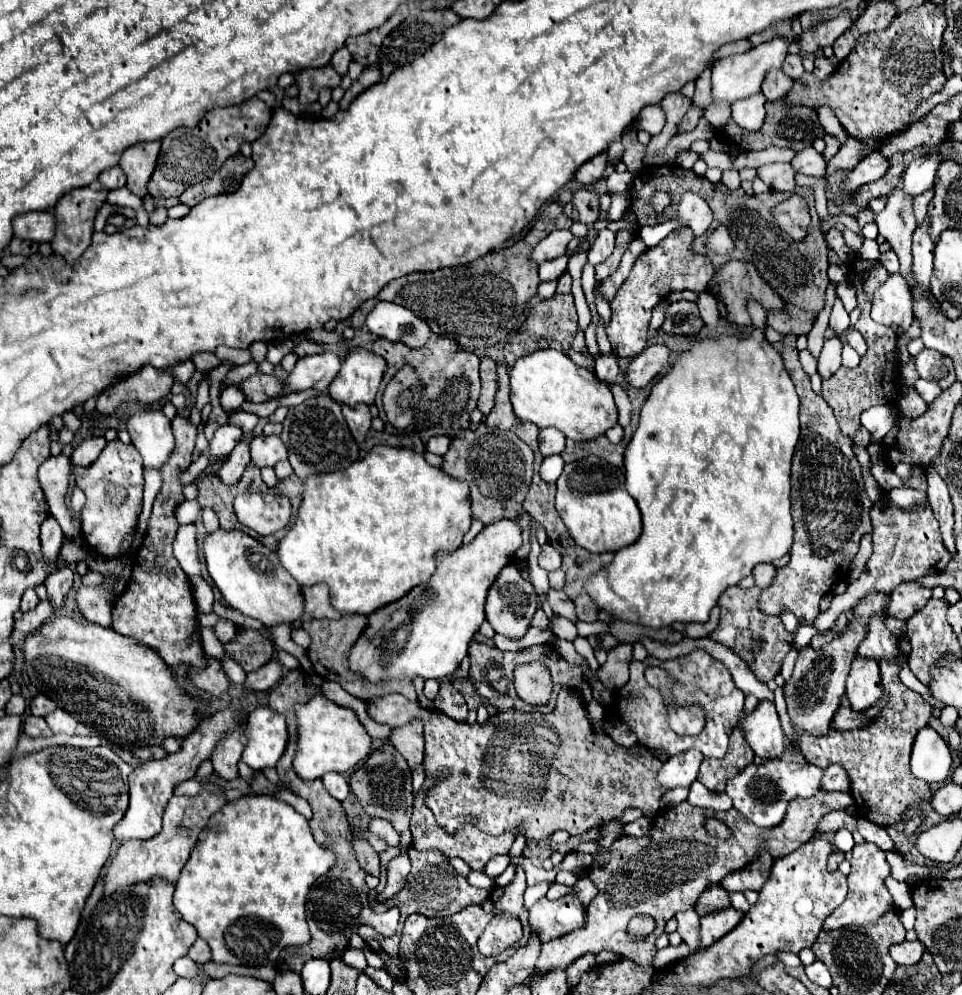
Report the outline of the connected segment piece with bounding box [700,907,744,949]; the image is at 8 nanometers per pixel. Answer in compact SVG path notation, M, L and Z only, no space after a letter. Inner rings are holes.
M724 909L710 913L708 917L702 917L702 927L700 927L700 949L710 947L718 939L722 939L730 929L734 929L742 921L742 913L736 909Z

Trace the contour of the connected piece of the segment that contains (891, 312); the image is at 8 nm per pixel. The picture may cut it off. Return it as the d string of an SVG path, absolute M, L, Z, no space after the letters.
M900 273L890 275L872 297L872 319L888 325L894 333L904 333L912 325L912 295Z

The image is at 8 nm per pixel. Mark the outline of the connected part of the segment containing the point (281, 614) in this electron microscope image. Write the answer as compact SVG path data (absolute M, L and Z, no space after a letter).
M218 529L214 533L206 533L202 549L208 573L232 609L246 617L258 619L268 627L278 623L292 623L302 613L300 587L296 585L294 577L288 575L284 567L280 567L276 553L254 537L238 529Z

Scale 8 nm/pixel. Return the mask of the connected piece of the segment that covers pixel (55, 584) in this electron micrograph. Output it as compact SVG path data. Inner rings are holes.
M70 567L56 569L56 573L52 573L52 577L48 577L44 581L44 585L48 589L48 601L54 607L62 607L68 591L72 589L72 583L74 583L74 571Z

